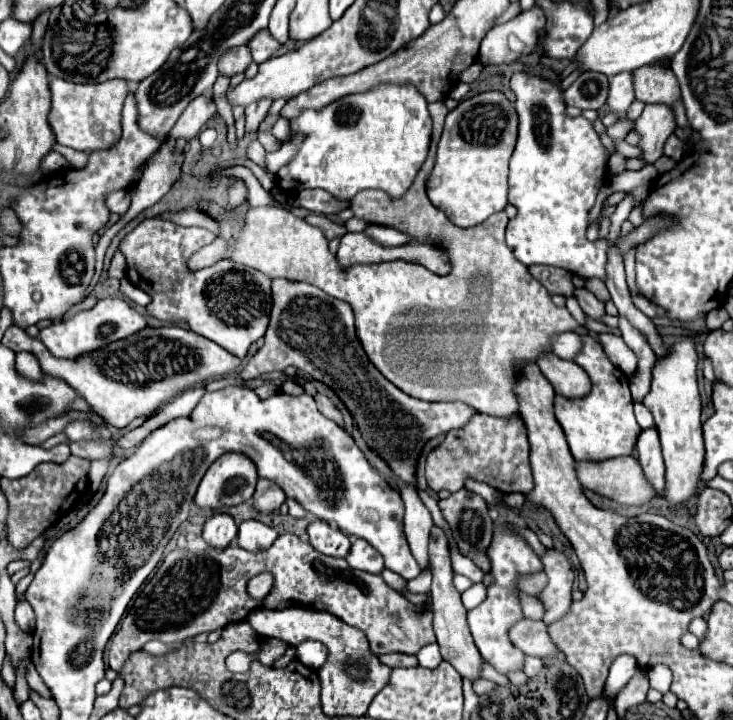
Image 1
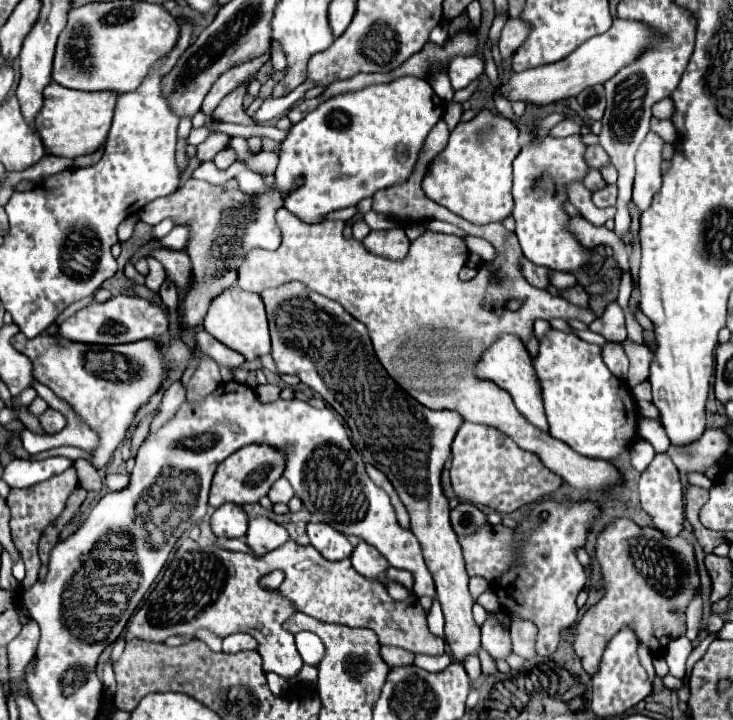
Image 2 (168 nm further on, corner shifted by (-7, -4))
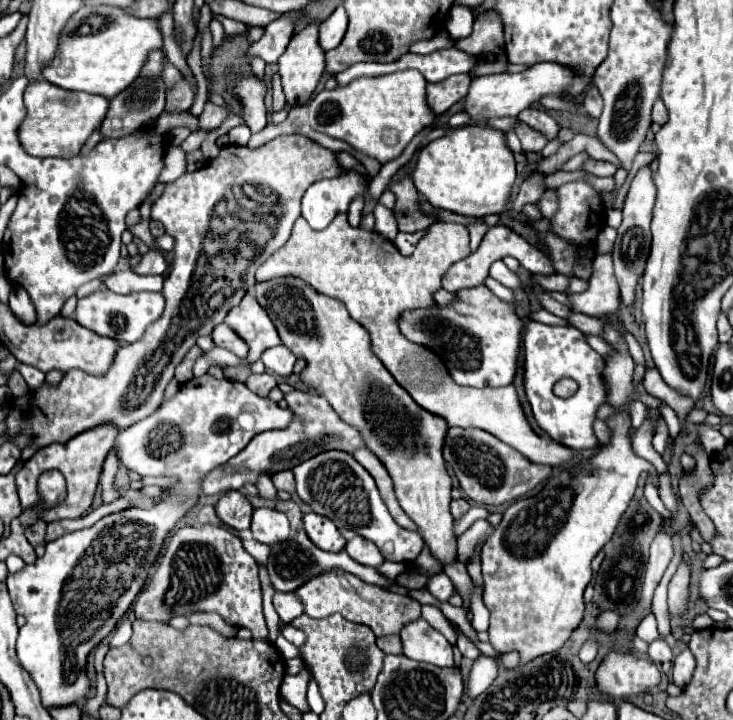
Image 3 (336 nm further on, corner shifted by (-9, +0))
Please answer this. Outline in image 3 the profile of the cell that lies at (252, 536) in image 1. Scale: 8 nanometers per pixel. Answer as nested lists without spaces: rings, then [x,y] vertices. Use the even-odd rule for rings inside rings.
[[[256,508],[252,516],[252,534],[254,540],[270,546],[290,536],[290,522],[284,512],[274,508]]]

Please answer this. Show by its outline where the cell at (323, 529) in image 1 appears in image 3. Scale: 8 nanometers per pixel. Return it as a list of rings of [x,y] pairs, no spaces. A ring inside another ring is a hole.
[[[314,512],[306,514],[304,516],[304,530],[316,546],[320,546],[322,550],[328,550],[328,552],[340,552],[346,544],[346,540],[338,532],[336,524],[326,516],[320,516]]]

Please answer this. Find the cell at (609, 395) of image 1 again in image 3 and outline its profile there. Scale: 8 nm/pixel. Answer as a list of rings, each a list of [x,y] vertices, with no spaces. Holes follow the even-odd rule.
[[[528,320],[524,326],[524,392],[528,398],[528,404],[532,408],[532,414],[538,422],[538,426],[558,444],[568,446],[572,450],[586,450],[586,448],[596,448],[598,440],[592,432],[592,422],[596,420],[596,410],[600,404],[606,402],[606,386],[602,380],[602,370],[604,370],[604,358],[590,350],[590,346],[584,340],[584,334],[572,326],[548,326],[540,324],[536,320]],[[562,378],[572,378],[578,382],[578,392],[572,398],[556,398],[552,392],[552,386],[562,380]]]

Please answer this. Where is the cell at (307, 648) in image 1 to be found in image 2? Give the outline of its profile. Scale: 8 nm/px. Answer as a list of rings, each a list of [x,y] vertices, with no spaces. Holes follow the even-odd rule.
[[[298,632],[296,634],[296,648],[298,648],[304,664],[308,664],[308,666],[316,668],[320,664],[320,660],[324,658],[324,644],[312,632]]]

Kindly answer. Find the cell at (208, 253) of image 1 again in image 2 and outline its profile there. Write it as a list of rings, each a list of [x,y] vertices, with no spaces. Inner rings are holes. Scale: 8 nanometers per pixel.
[[[152,250],[150,252],[166,270],[166,276],[180,288],[180,290],[188,290],[188,286],[192,284],[192,262],[190,256],[186,252],[180,250]]]

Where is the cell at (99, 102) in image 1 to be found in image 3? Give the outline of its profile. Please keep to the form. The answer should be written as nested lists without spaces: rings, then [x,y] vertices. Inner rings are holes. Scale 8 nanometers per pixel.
[[[40,80],[32,82],[24,90],[24,104],[26,104],[26,118],[18,128],[18,140],[22,148],[30,156],[40,158],[70,158],[80,152],[86,138],[100,128],[102,118],[108,110],[108,98],[82,94],[82,92],[66,92],[62,88],[50,86],[50,82]]]

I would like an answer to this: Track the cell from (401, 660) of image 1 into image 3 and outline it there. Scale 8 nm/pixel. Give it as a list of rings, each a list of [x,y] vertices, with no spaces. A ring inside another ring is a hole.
[[[396,634],[394,636],[380,636],[380,638],[376,638],[376,644],[384,654],[402,654],[402,642]]]

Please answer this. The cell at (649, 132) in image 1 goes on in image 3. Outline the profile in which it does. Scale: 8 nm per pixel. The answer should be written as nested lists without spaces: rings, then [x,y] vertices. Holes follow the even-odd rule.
[[[648,166],[640,168],[640,172],[636,174],[636,178],[632,180],[630,192],[626,196],[624,208],[622,208],[622,224],[618,228],[618,236],[614,242],[614,250],[612,250],[612,258],[614,258],[614,274],[622,292],[622,304],[624,306],[632,306],[636,300],[636,284],[640,282],[644,268],[646,268],[646,260],[650,254],[650,222],[652,222],[652,208],[654,208],[654,200],[656,200],[656,190],[654,190],[654,182],[652,182],[652,170]]]

